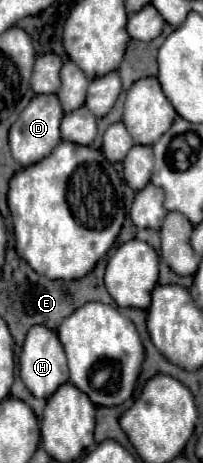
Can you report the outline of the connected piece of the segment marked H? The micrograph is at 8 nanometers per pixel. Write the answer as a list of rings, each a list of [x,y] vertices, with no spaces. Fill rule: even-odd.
[[[33,325],[25,337],[25,343],[19,353],[19,373],[27,389],[35,397],[49,397],[63,381],[69,381],[67,377],[67,359],[63,353],[63,345],[55,331],[47,329],[45,325]]]

